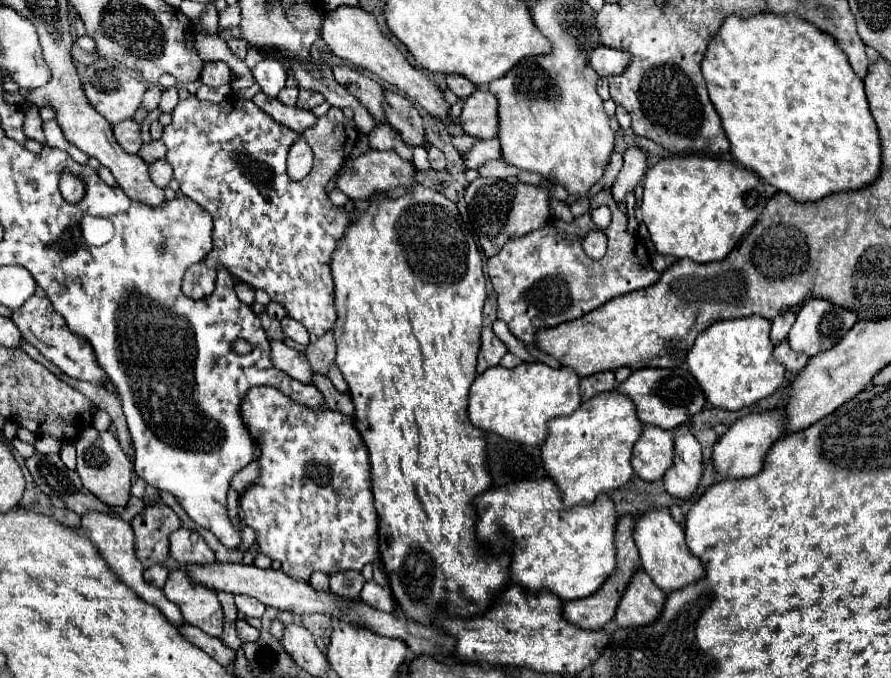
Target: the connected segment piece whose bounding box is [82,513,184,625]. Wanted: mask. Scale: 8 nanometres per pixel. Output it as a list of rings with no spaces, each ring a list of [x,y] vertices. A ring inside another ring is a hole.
[[[88,513],[82,517],[82,529],[86,533],[90,533],[90,541],[96,545],[98,553],[104,557],[104,561],[108,563],[108,567],[118,575],[120,581],[124,581],[128,587],[132,587],[134,593],[138,593],[138,597],[142,597],[146,603],[152,603],[154,607],[158,607],[166,619],[172,623],[172,625],[184,625],[184,619],[180,615],[180,609],[168,601],[164,597],[164,591],[162,589],[156,589],[152,585],[148,585],[144,579],[142,579],[142,563],[138,561],[136,553],[134,553],[134,533],[132,533],[132,527],[122,521],[120,517],[112,517],[112,515],[104,515],[104,513]]]

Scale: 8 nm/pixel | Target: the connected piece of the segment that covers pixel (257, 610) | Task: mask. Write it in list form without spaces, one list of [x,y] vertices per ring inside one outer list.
[[[236,595],[234,597],[236,601],[236,607],[240,613],[244,613],[246,617],[262,617],[264,611],[266,611],[266,605],[252,599],[252,597],[246,597],[246,595]]]

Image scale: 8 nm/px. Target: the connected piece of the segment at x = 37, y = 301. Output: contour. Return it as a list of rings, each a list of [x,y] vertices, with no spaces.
[[[32,295],[20,309],[12,311],[10,319],[14,321],[14,325],[20,329],[22,339],[28,341],[30,345],[34,345],[48,361],[52,361],[56,367],[60,367],[66,375],[80,379],[80,381],[90,381],[90,383],[100,383],[100,385],[108,385],[108,379],[104,375],[104,371],[98,367],[96,357],[92,347],[88,345],[86,339],[70,333],[66,321],[52,309],[50,301],[46,297],[36,297]]]

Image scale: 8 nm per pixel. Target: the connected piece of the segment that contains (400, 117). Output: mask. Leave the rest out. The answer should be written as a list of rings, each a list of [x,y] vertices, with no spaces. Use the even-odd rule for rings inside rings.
[[[386,91],[384,113],[386,121],[402,135],[408,145],[422,145],[424,143],[424,127],[418,111],[414,105],[400,93]]]

